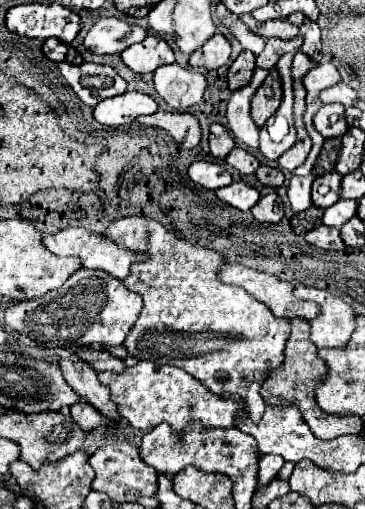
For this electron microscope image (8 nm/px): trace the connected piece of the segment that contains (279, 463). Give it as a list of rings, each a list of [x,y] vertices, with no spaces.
[[[264,454],[259,460],[259,483],[257,483],[257,489],[269,485],[271,479],[281,471],[284,462],[280,455]]]

